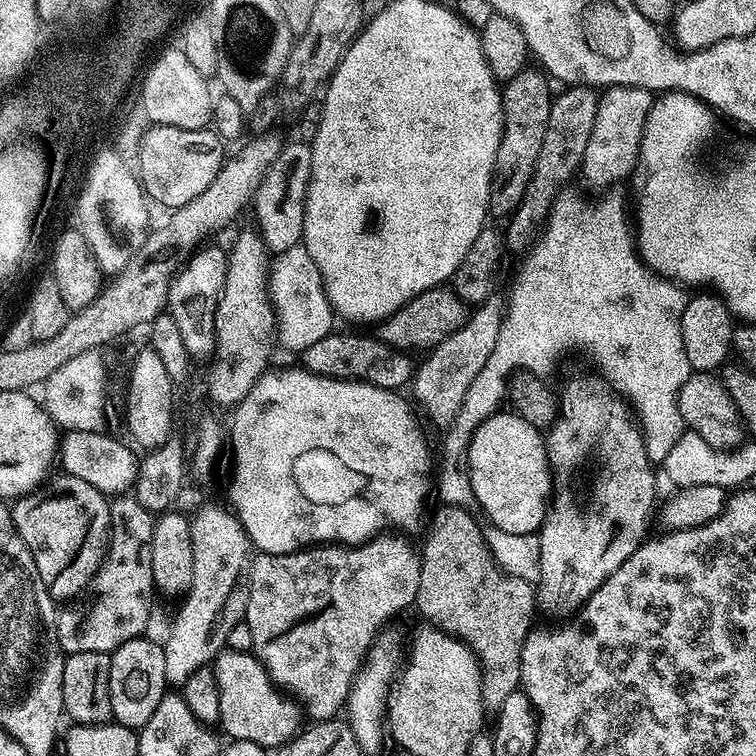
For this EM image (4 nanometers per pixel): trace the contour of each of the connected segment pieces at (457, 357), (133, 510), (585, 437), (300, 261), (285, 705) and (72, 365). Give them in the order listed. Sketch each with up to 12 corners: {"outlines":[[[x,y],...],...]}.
{"outlines":[[[503,295],[421,359],[411,399],[440,430],[494,354]],[[111,497],[108,550],[70,652],[143,637],[152,612],[153,513]],[[601,376],[558,392],[538,604],[579,612],[640,548],[657,469]],[[303,243],[277,253],[279,345],[302,354],[336,314]],[[255,654],[216,657],[219,727],[275,750],[301,705]],[[79,354],[42,385],[61,429],[105,431],[108,372]]]}

